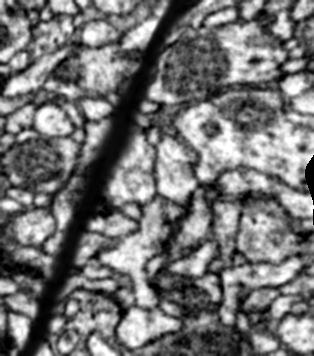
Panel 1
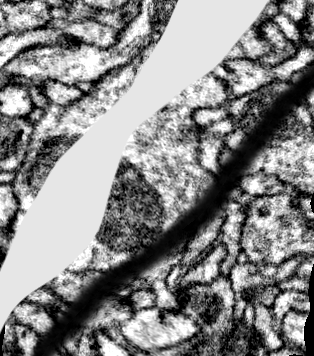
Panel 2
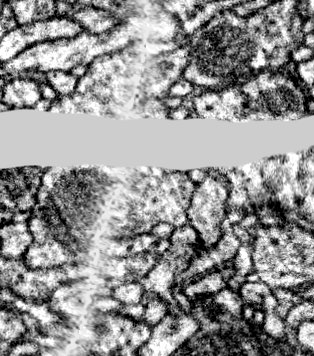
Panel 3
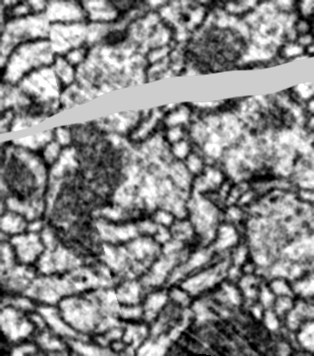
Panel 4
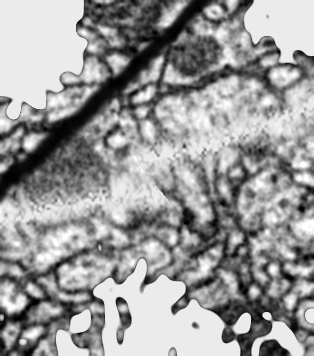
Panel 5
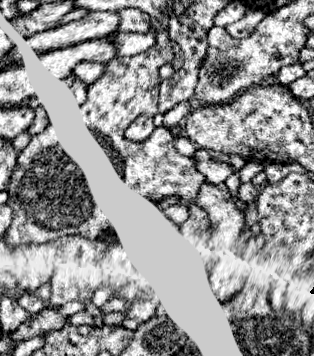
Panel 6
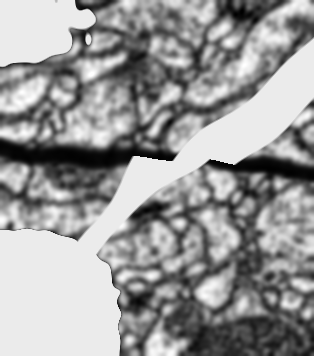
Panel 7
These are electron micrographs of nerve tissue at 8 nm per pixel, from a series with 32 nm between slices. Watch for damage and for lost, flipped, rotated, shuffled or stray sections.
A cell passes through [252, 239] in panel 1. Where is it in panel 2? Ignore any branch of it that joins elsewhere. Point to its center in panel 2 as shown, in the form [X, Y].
[274, 233]

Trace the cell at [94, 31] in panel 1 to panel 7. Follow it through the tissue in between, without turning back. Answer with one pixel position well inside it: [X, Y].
[96, 42]

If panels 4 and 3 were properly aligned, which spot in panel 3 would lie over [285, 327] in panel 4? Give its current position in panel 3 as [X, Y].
[287, 325]

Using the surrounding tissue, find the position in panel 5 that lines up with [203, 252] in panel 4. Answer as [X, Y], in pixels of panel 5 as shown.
[197, 230]

